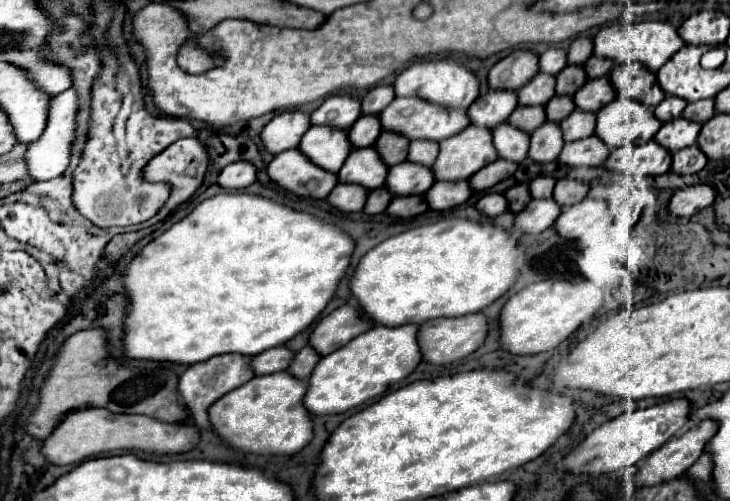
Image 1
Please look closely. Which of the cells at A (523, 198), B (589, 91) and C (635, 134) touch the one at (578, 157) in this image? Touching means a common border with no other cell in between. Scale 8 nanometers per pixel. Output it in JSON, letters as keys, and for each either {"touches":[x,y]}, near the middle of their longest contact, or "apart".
{"A":"apart","B":"apart","C":{"touches":[602,141]}}

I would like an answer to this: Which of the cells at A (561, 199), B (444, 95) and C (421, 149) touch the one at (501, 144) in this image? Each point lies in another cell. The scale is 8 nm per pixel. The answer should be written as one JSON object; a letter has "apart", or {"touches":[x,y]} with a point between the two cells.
{"A":"apart","B":"apart","C":"apart"}

